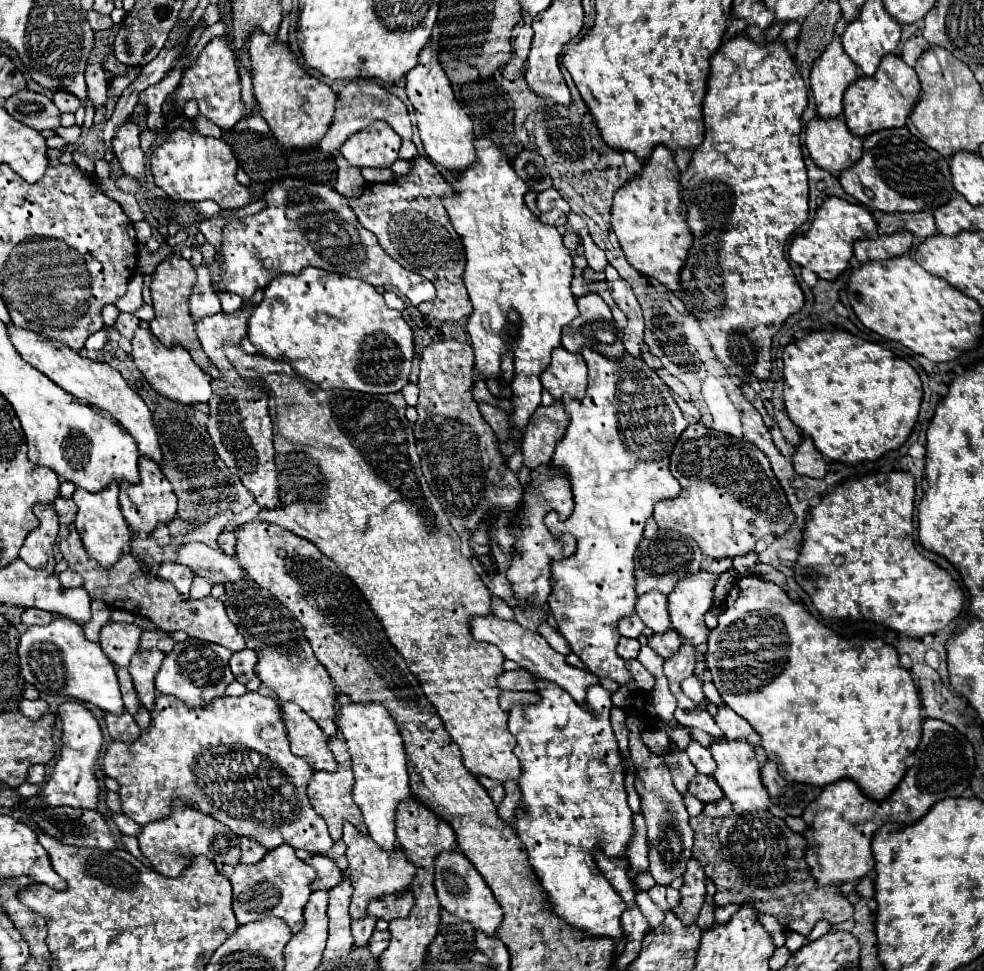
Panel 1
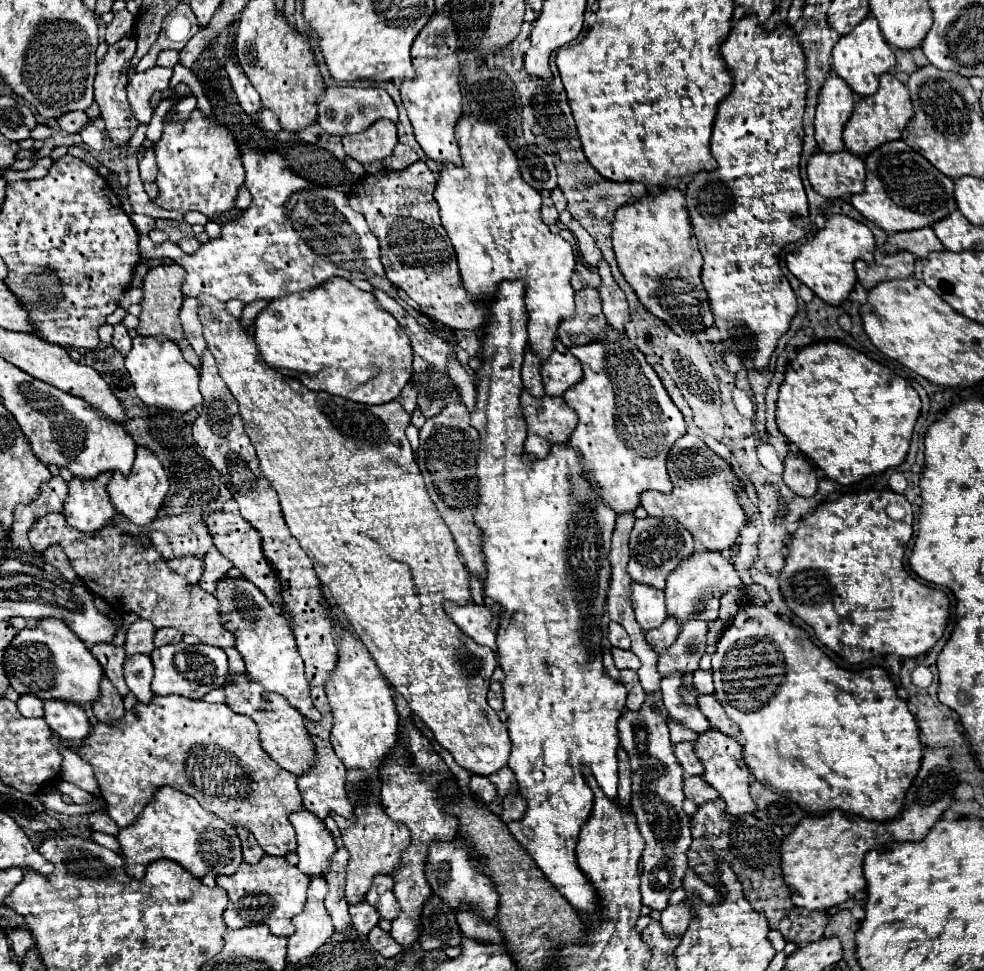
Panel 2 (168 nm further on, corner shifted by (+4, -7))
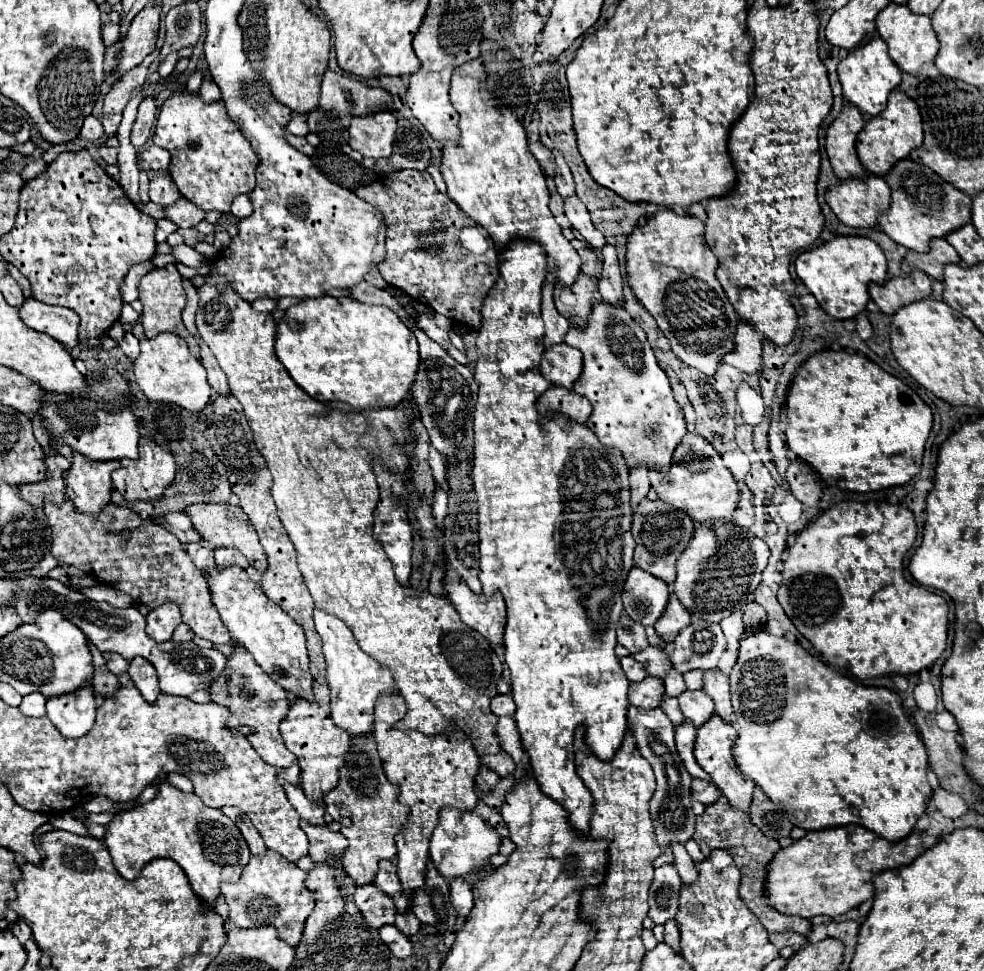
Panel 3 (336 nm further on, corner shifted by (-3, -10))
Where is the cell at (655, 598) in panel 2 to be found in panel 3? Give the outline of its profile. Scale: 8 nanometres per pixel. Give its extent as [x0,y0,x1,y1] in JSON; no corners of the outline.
[621,566,669,626]

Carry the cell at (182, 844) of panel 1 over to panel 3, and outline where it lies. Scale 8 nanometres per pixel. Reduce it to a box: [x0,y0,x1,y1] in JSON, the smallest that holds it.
[103,780,251,910]

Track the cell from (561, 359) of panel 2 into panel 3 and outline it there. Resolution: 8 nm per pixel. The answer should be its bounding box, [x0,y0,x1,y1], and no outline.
[541,342,583,390]

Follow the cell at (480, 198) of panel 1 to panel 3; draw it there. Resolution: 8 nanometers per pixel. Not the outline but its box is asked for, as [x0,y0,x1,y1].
[441,58,581,286]

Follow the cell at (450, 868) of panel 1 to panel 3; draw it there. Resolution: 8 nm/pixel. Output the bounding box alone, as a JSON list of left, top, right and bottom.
[429,808,501,878]

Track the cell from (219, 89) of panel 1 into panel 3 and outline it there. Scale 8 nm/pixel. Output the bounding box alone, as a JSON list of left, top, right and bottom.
[287,114,309,136]

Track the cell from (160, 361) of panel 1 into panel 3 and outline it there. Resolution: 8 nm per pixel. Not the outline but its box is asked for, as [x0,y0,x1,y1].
[135,334,211,412]

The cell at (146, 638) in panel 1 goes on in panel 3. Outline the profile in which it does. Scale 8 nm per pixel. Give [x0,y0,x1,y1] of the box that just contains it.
[173,624,195,642]

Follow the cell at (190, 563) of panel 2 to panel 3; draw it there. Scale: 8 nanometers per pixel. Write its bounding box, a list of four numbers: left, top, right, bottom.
[187,544,215,568]

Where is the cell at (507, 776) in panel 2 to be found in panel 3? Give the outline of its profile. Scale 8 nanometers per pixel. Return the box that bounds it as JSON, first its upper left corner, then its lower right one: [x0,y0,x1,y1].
[481,750,515,776]

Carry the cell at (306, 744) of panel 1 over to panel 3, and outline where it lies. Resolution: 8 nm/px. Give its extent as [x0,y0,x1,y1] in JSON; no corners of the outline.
[209,640,297,768]

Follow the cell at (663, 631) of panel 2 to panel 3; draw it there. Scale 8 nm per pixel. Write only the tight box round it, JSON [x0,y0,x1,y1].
[655,590,691,644]

